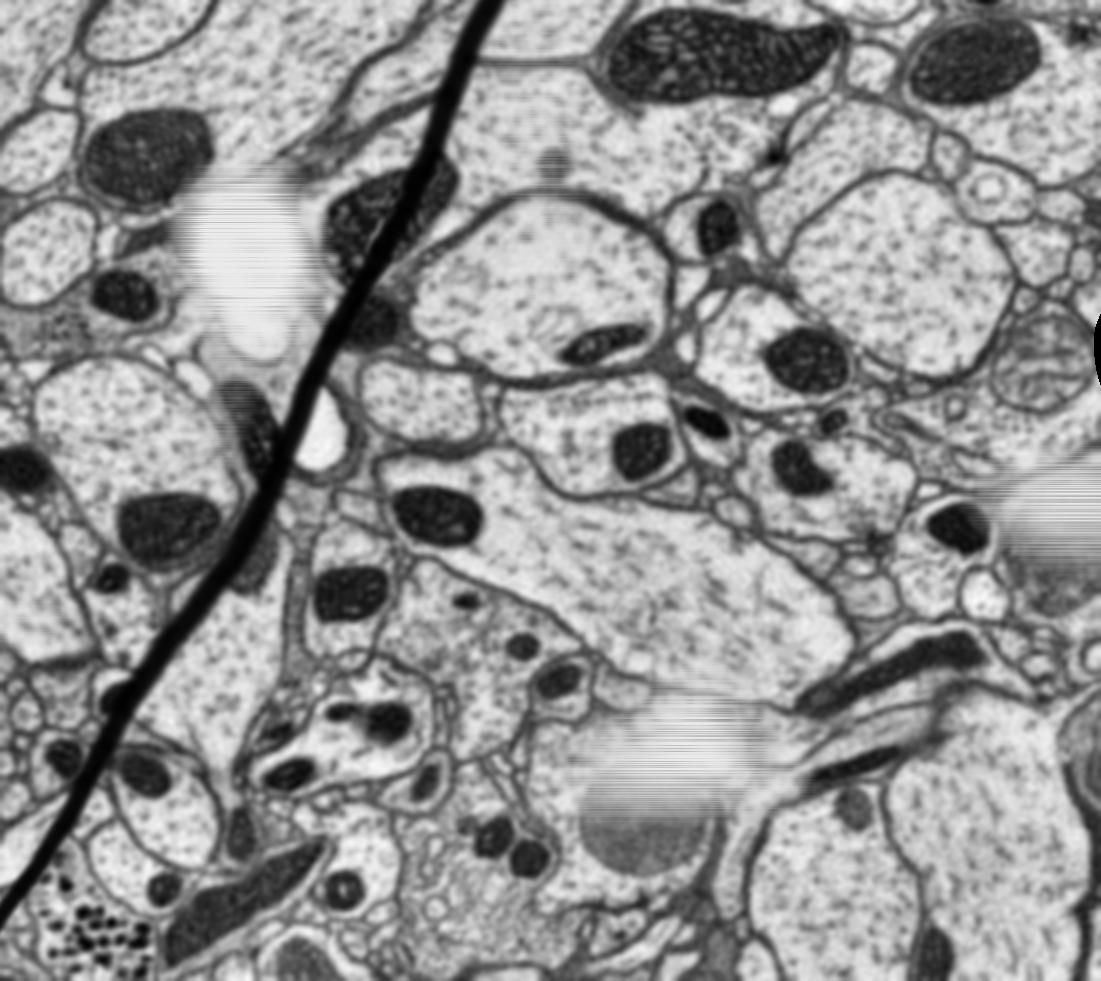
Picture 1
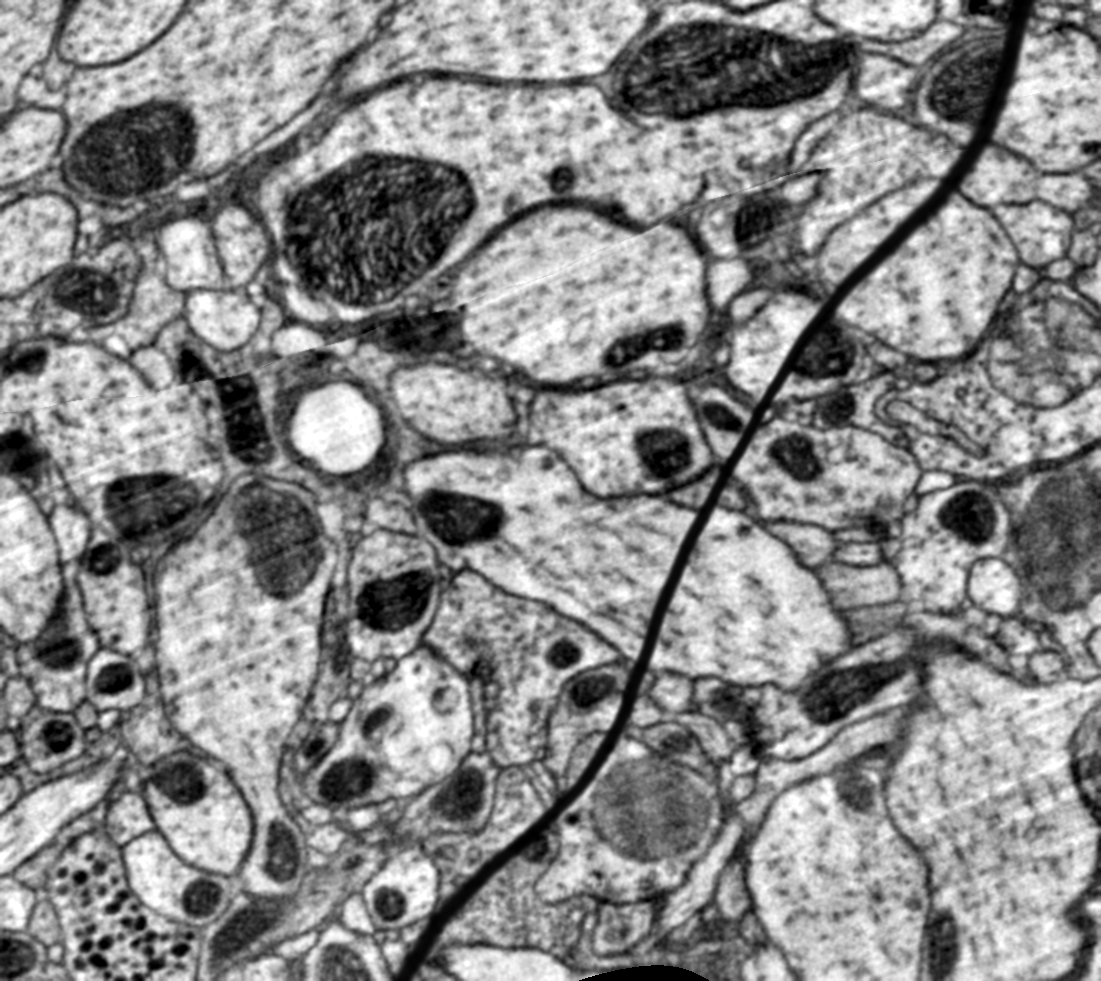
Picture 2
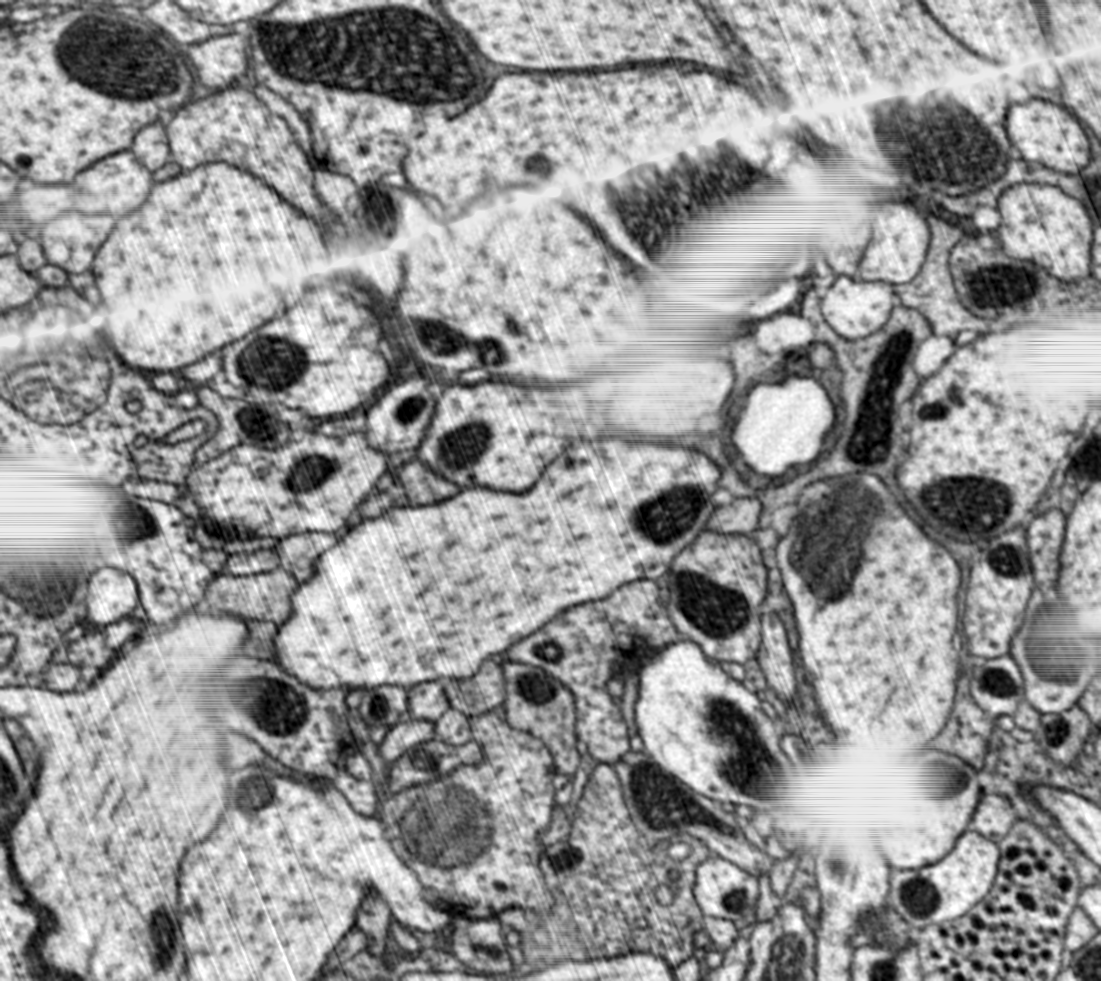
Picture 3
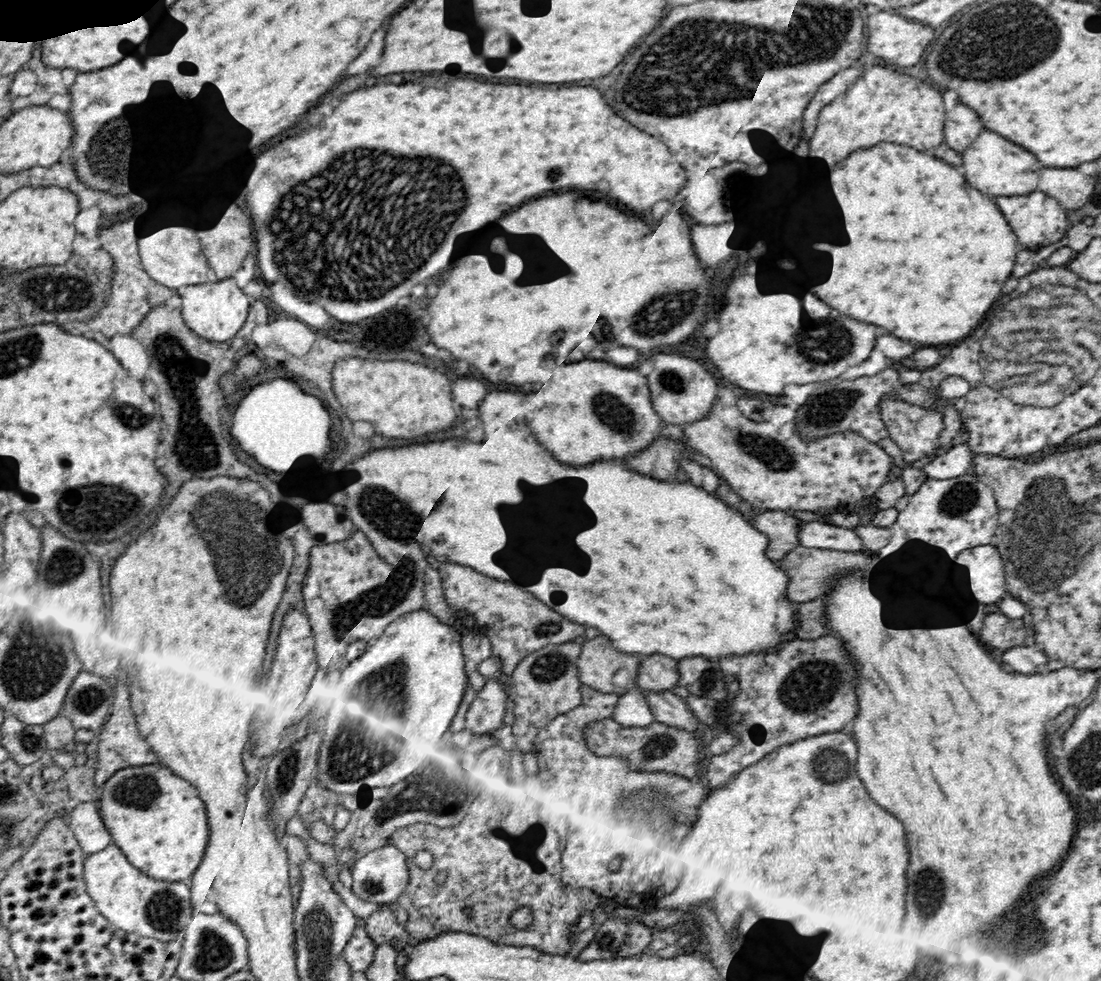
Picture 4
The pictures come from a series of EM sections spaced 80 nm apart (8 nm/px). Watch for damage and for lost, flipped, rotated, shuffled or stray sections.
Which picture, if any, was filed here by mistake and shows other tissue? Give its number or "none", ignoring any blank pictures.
none

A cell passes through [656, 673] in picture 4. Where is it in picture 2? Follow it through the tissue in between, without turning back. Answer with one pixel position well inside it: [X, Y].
[672, 692]

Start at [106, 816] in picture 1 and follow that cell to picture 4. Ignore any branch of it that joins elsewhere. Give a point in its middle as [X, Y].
[93, 837]

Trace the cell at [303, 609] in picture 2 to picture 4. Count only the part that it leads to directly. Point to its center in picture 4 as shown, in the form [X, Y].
[193, 600]

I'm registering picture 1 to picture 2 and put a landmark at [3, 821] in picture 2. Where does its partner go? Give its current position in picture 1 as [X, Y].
[2, 832]

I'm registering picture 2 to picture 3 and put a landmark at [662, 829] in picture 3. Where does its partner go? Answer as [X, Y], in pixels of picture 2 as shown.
[459, 831]

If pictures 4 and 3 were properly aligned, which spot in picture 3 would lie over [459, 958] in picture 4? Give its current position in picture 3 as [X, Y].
[648, 973]

